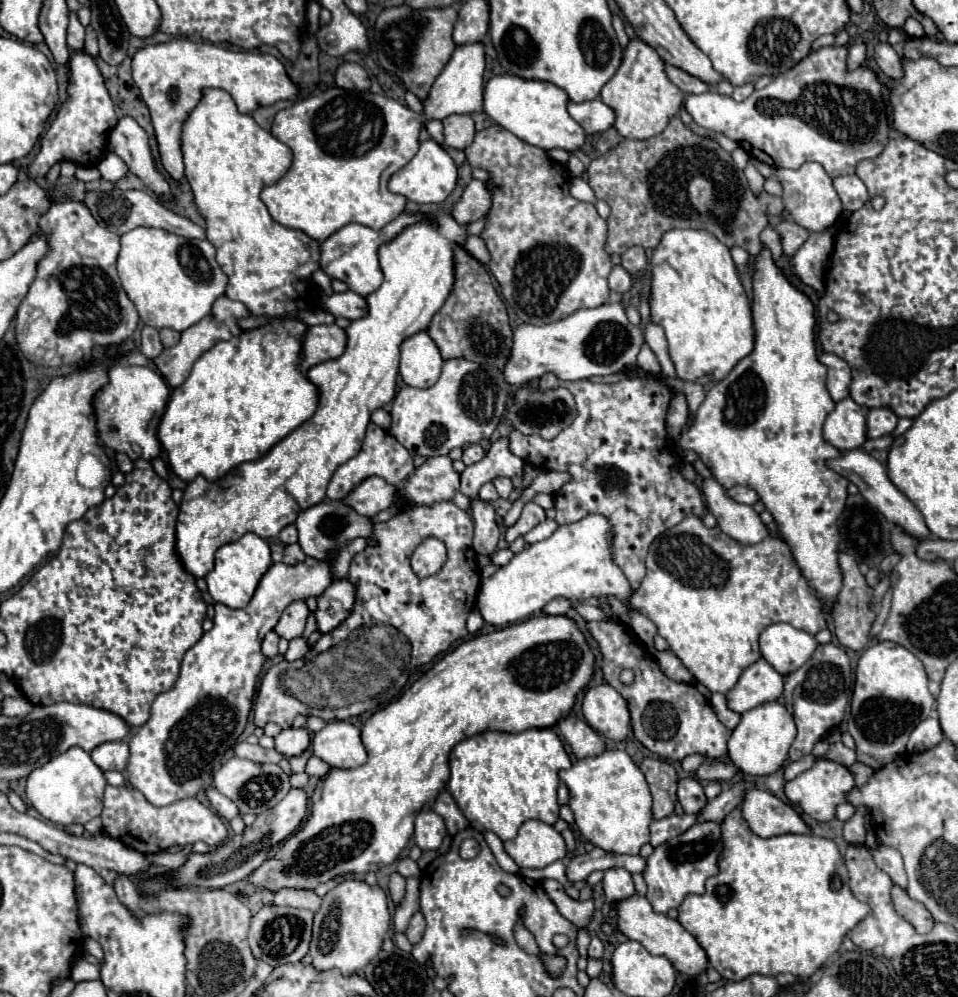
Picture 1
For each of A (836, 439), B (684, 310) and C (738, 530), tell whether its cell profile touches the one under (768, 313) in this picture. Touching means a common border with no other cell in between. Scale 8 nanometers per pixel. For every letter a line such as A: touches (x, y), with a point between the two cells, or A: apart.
A: touches (822, 431)
B: touches (747, 354)
C: touches (719, 483)

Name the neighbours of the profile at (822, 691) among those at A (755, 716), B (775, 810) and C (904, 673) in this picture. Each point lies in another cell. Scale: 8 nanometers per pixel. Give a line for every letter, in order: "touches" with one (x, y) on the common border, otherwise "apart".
A: touches (794, 727)
B: apart
C: touches (852, 689)

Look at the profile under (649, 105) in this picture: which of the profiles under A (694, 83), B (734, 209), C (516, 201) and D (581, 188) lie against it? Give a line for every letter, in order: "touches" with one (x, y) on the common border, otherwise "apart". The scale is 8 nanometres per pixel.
A: touches (672, 81)
B: touches (654, 135)
C: apart
D: apart

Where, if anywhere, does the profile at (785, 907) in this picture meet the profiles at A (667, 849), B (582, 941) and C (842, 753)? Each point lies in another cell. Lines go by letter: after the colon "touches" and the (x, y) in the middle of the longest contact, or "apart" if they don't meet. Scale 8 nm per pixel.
A: touches (712, 875)
B: apart
C: apart

